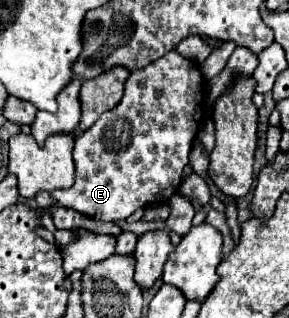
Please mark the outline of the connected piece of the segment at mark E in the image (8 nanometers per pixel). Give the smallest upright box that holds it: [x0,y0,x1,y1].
[51,50,203,220]

